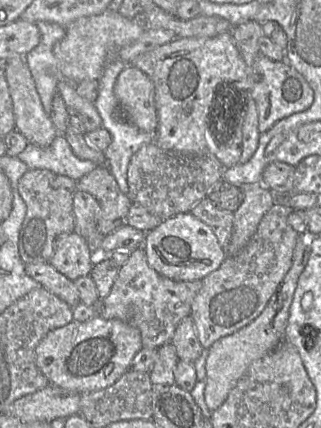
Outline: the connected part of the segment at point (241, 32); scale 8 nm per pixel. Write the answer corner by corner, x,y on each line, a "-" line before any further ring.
247,21
235,25
231,35
246,64
246,76
238,82
240,87
251,95
250,90
254,85
253,64
260,54
258,40
263,35
261,25
256,21

